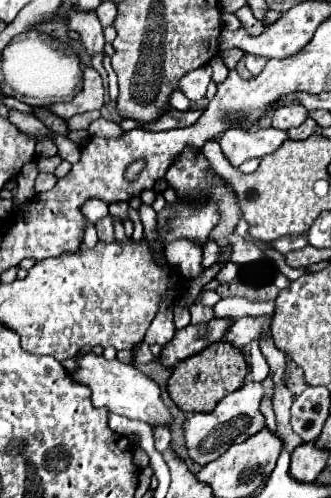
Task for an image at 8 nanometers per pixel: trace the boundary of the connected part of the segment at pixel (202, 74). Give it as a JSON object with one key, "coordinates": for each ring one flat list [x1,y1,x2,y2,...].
{"coordinates":[[203,66,195,72,189,72,185,74,185,78,181,80,181,92,193,100,193,102,199,102,201,98,205,98,205,92,207,92,207,86,211,82,211,66]]}

